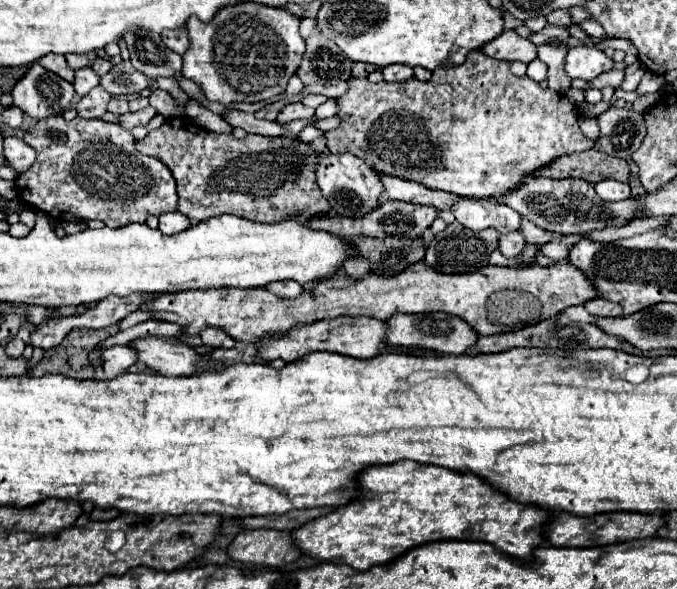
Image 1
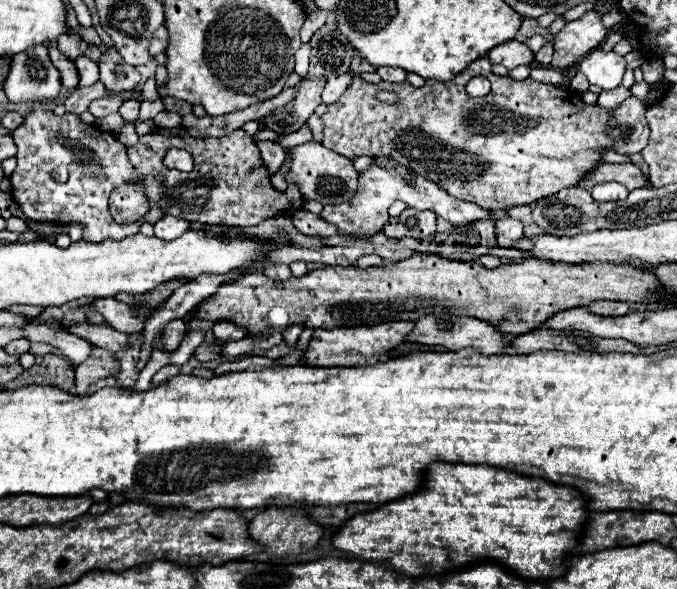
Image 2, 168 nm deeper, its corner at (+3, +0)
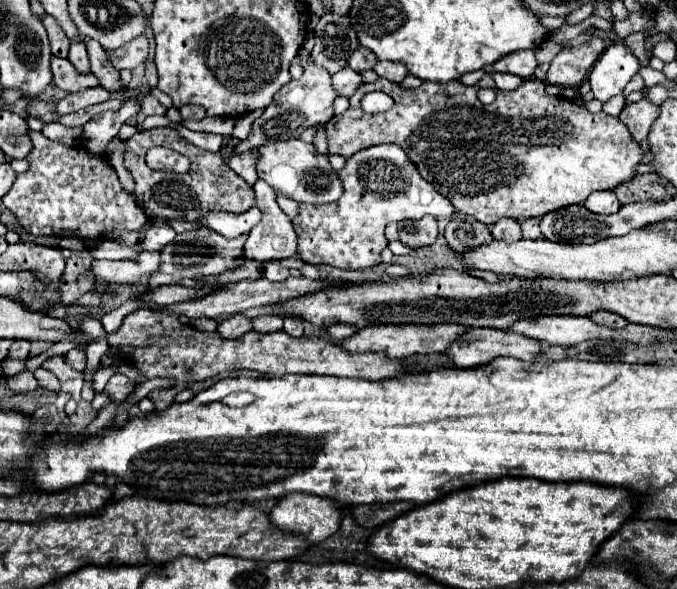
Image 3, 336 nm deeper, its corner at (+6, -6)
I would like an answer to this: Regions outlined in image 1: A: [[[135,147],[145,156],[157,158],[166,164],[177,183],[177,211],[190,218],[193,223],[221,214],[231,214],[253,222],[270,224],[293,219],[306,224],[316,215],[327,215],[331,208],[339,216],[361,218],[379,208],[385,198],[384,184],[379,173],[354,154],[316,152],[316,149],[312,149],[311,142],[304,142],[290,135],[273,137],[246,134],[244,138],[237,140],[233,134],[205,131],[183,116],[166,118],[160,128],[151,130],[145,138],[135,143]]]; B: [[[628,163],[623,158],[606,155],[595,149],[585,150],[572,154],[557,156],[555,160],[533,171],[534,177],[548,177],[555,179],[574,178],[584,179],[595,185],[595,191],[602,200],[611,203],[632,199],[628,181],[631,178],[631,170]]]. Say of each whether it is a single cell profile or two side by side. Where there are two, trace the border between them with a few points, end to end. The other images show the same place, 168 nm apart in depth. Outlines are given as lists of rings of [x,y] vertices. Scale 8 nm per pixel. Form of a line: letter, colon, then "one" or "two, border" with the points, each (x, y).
A: two, border (323, 153), (315, 167), (315, 179), (321, 193), (332, 207)
B: two, border (627, 183), (607, 178), (594, 184)

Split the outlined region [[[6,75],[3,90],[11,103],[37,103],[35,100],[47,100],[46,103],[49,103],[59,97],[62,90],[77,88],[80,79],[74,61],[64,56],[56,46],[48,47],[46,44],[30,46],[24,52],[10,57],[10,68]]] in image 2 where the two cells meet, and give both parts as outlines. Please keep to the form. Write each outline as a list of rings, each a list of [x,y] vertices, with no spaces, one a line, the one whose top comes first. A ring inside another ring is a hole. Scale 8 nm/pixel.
[[[46,44],[30,46],[10,57],[10,68],[3,90],[9,102],[54,101],[63,90],[60,72],[49,57]]]
[[[56,46],[48,47],[49,57],[55,68],[59,70],[63,90],[72,90],[79,85],[79,71],[74,61],[64,56]]]

